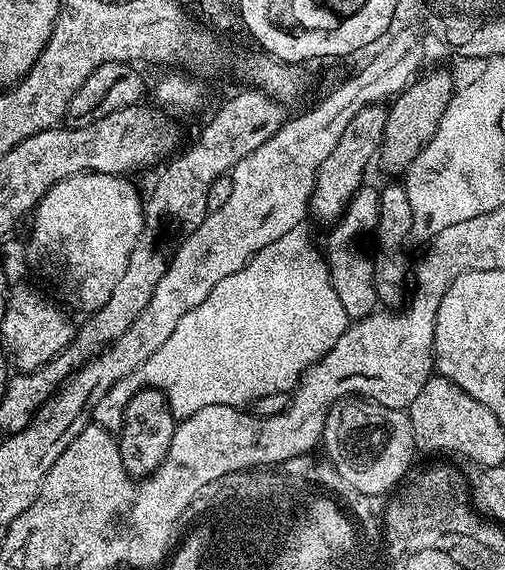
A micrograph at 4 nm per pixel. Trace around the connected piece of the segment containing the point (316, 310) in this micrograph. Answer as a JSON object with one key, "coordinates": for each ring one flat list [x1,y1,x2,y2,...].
{"coordinates":[[307,224,294,227,294,231,286,231,286,235,282,235,282,239,274,239,274,243,262,247,262,251,258,251,238,271,234,271,234,275,222,279,222,283,218,283,218,287,214,287,214,291,210,291,210,295,206,295,206,299,202,299,202,303,198,303,198,307,194,307,194,311,182,315,182,319,178,319,178,327,174,327,174,332,170,334,170,339,166,339,166,343,162,343,162,347,158,351,154,351,154,355,150,355,150,359,146,359,146,363,142,363,142,367,138,367,138,371,126,375,126,379,114,383,110,387,110,391,106,391,106,395,102,395,102,399,98,399,94,414,95,424,109,431,119,430,124,423,124,408,127,407,128,400,145,387,162,390,168,399,168,404,172,407,172,414,177,419,194,415,194,411,202,411,202,407,207,405,248,407,262,395,288,393,295,390,296,384,300,382,300,376,318,359,322,359,322,355,326,355,330,351,330,347,334,347,334,343,338,343,338,339,347,331,350,324,350,318,346,315,346,311,342,311,342,303,338,300,338,295,332,290,332,280,328,274,325,254,321,250,320,253,316,250,316,245,312,242,312,233,308,228]]}

